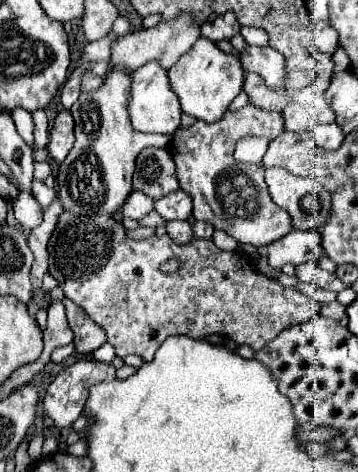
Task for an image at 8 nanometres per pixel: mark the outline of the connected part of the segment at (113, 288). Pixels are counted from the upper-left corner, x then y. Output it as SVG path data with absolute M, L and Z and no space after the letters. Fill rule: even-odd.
M65 211L59 217L59 225L49 241L49 273L59 281L67 299L85 309L85 313L89 313L91 319L105 329L107 341L117 349L119 357L139 355L145 361L153 359L155 351L169 335L203 339L219 333L227 335L237 345L249 345L259 351L287 325L309 321L321 309L319 301L299 289L287 289L277 279L263 275L237 251L221 251L209 239L177 245L169 239L169 235L133 241L127 237L125 227L113 217L79 217ZM169 259L179 261L175 273L161 271L161 265Z

